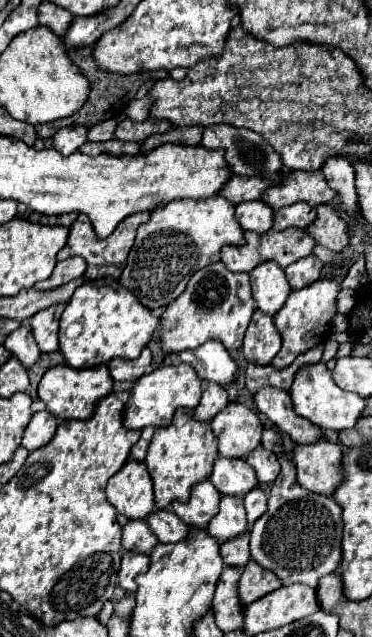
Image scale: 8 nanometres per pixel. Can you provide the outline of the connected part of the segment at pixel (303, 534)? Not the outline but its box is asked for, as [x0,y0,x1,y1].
[250,428,342,588]

